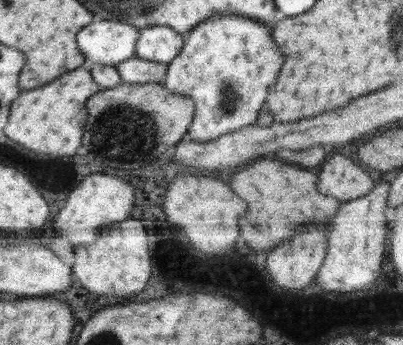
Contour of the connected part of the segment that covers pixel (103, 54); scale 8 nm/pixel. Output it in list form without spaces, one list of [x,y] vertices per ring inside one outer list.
[[[100,20],[78,32],[78,50],[86,63],[120,64],[135,56],[139,28],[117,21]]]

